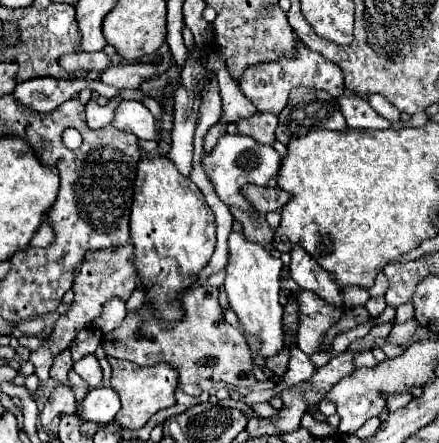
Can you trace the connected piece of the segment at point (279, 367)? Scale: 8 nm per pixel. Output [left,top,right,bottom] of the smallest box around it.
[267,346,289,376]

